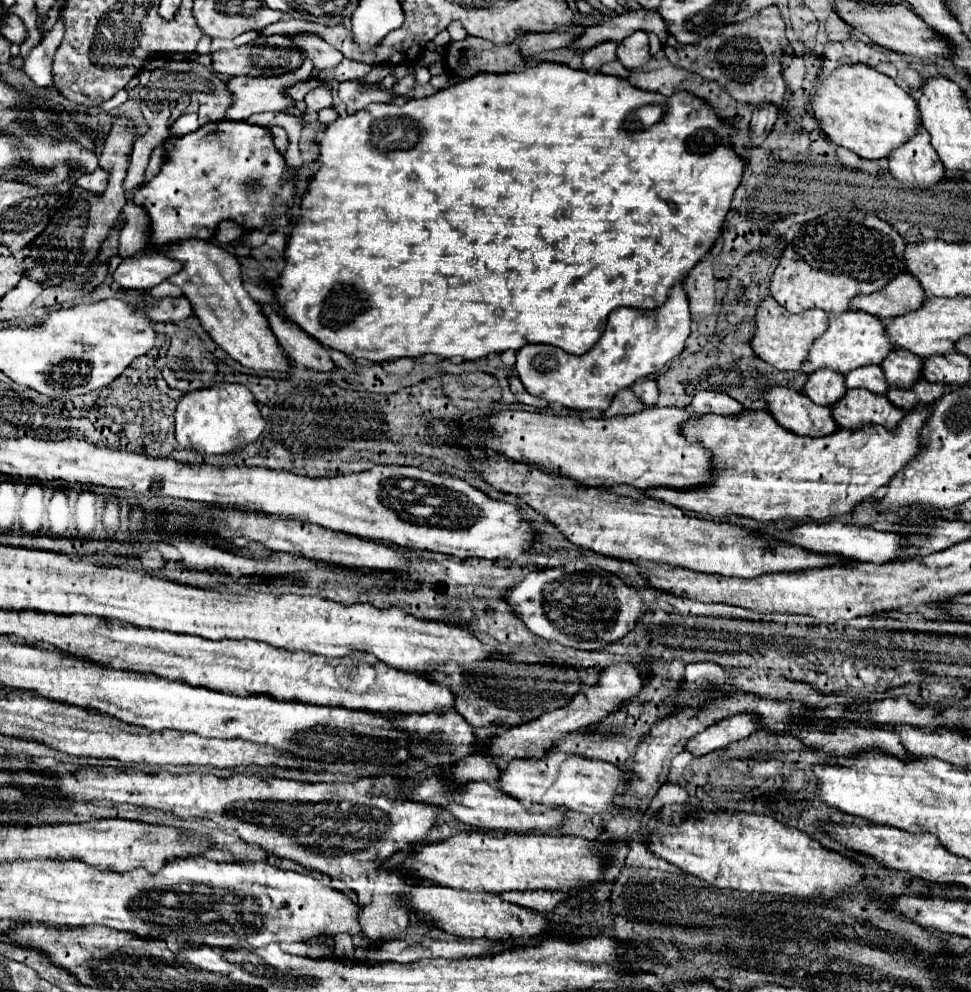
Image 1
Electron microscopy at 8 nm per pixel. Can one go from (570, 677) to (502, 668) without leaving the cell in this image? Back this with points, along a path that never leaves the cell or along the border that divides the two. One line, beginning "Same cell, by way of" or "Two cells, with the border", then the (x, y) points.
Same cell, by way of (536, 672)

